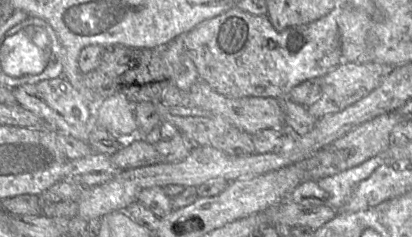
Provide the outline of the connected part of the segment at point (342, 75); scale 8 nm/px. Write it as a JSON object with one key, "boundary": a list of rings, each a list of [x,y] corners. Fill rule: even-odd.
{"boundary":[[[343,62],[321,78],[321,96],[307,106],[307,110],[316,119],[340,112],[376,89],[393,69],[393,66],[378,62],[364,64]]]}

